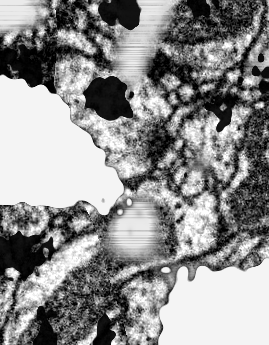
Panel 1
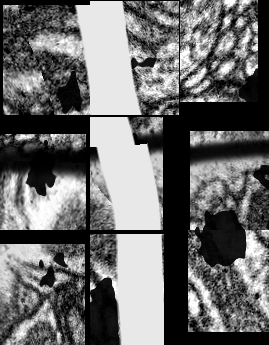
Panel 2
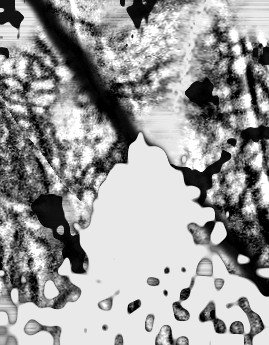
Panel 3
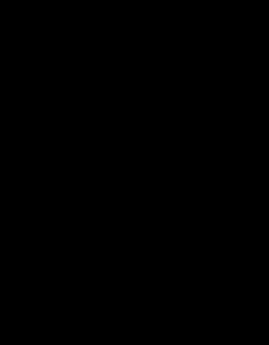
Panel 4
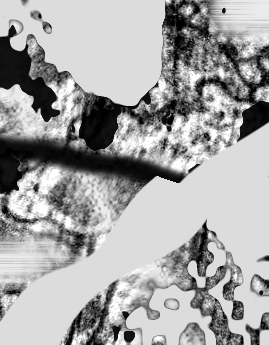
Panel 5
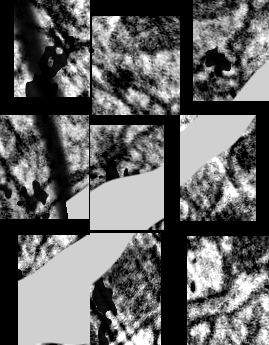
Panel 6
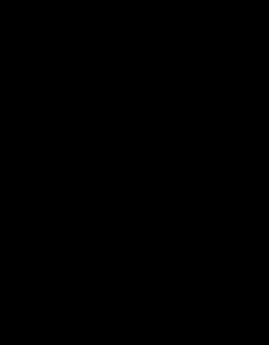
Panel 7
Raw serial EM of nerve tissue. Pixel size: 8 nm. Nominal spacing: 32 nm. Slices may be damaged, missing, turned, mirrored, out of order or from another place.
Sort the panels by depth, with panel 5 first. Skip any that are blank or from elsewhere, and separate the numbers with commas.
5, 6, 1, 3, 2

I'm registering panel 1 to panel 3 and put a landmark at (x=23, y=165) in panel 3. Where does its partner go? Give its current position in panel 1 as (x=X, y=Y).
(x=254, y=187)

